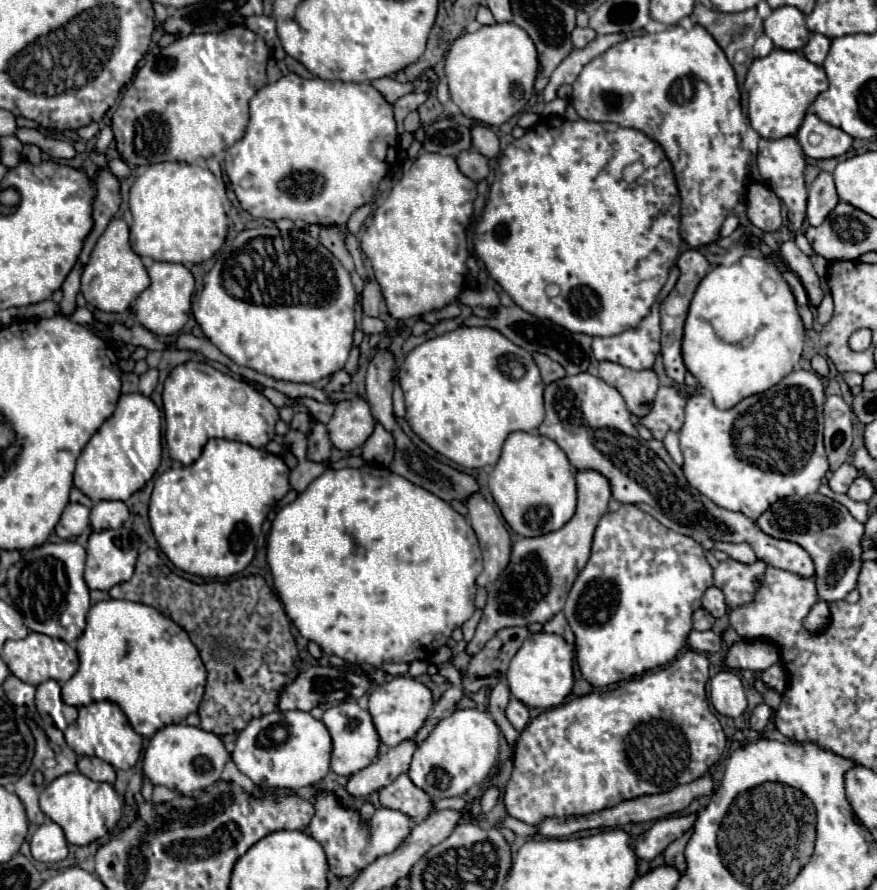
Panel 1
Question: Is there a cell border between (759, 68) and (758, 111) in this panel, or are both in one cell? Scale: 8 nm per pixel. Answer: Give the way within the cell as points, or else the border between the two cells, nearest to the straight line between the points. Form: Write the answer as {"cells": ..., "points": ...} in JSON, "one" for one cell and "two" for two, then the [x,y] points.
{"cells":"one","points":[[767,107]]}

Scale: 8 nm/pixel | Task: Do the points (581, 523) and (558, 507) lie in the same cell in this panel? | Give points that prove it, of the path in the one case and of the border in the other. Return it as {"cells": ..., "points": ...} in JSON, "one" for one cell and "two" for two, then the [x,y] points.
{"cells":"two","points":[[515,537],[533,538],[546,535],[547,533],[558,531],[573,518],[576,504],[578,503],[576,492],[576,474],[578,472]]}

